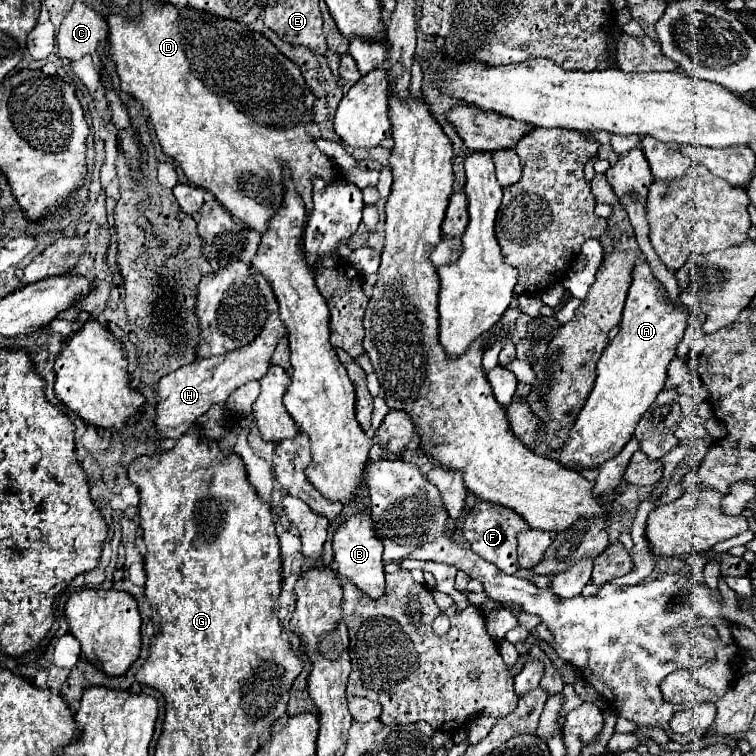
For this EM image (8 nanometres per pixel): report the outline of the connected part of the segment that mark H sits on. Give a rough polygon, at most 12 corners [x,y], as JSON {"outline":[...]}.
{"outline":[[267,300],[257,338],[223,356],[195,360],[159,380],[155,428],[181,438],[213,404],[265,376],[285,336]]}

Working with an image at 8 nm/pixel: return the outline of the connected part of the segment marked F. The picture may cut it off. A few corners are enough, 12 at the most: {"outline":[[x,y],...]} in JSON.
{"outline":[[479,500],[461,530],[477,556],[517,572],[517,534],[511,508]]}

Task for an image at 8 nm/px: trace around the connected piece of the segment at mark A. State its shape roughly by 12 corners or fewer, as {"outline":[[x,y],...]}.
{"outline":[[637,264],[619,334],[561,448],[597,468],[631,440],[689,316]]}

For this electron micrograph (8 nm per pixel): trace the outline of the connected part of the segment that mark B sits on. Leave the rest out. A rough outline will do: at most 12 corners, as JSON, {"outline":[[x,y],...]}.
{"outline":[[369,512],[343,518],[333,536],[337,572],[371,598],[385,592]]}

